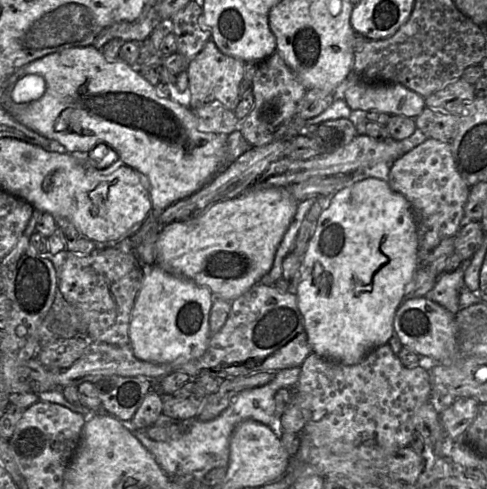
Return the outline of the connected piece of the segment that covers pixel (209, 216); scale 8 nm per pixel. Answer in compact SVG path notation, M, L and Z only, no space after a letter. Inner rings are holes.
M250 186L232 199L212 204L195 217L165 225L156 241L156 265L207 287L213 296L234 301L256 285L272 267L276 250L297 210L298 201L288 188Z

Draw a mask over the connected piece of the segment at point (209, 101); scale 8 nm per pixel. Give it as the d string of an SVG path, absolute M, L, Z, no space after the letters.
M209 40L196 57L188 63L189 107L195 109L208 105L223 105L234 111L240 100L239 86L244 78L245 62L223 54Z

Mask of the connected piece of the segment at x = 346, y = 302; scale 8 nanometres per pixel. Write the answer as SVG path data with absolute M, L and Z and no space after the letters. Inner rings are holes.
M367 177L337 192L332 197L329 207L321 213L317 220L314 233L302 258L301 276L296 288L298 308L303 316L305 332L313 353L323 359L346 365L355 365L375 348L388 344L389 339L394 335L393 321L395 313L405 300L410 283L417 270L418 250L419 241L411 205L402 194L391 189L387 180Z

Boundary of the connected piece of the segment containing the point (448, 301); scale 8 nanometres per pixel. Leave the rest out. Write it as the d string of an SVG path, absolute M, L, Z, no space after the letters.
M465 260L455 271L441 274L437 278L434 287L425 297L438 303L455 315L460 310L459 295L464 287L464 276L468 265L469 260Z

